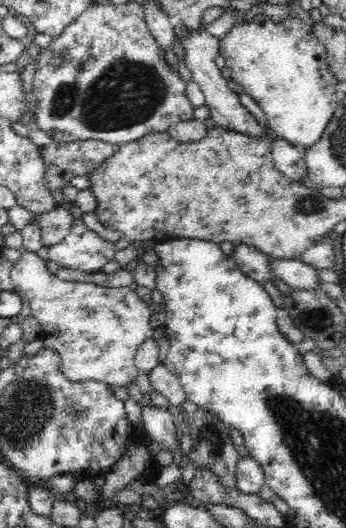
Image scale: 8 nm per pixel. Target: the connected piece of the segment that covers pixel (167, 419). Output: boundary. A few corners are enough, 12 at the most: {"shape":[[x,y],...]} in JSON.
{"shape":[[142,408],[144,434],[166,452],[178,450],[176,418],[168,409]]}

